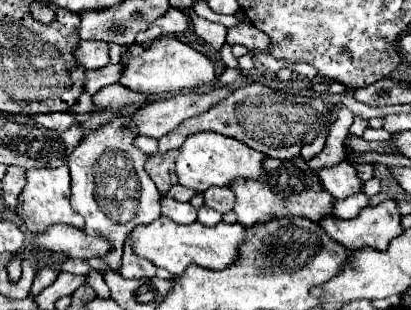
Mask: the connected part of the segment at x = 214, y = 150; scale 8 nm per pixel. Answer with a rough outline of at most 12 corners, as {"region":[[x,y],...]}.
{"region":[[214,132],[180,146],[176,176],[198,192],[260,178],[266,156]]}

